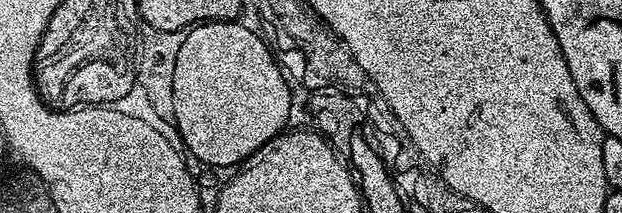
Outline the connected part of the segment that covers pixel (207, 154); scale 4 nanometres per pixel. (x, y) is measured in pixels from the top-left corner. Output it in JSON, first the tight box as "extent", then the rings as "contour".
{"extent":[168,21,291,170],"contour":[[[218,21],[208,22],[208,26],[190,27],[183,31],[177,47],[179,54],[173,68],[174,82],[168,104],[172,106],[171,117],[179,139],[183,147],[190,150],[189,155],[205,167],[216,170],[226,166],[237,167],[262,146],[258,126],[274,126],[278,118],[289,114],[291,81],[282,71],[270,45],[250,26],[228,26],[227,22]]]}

